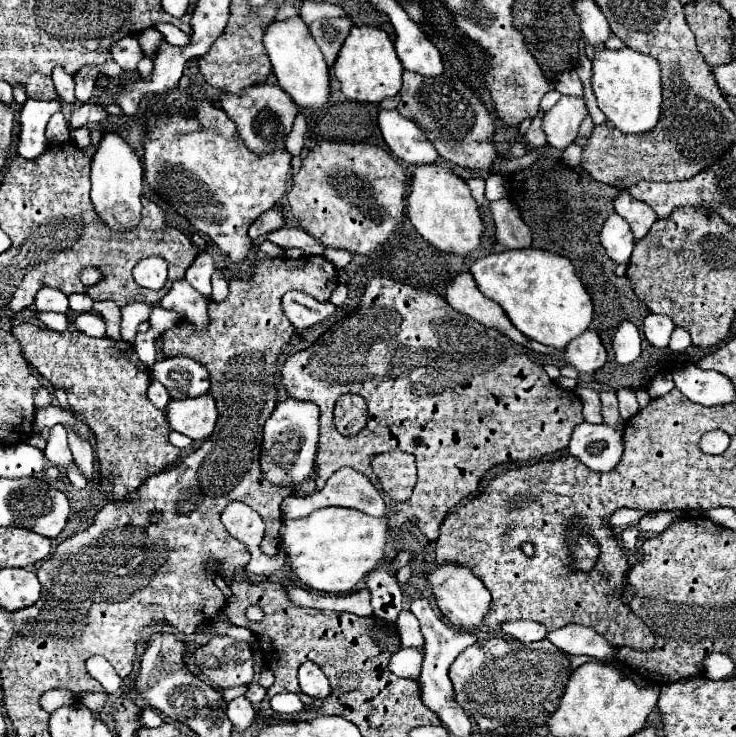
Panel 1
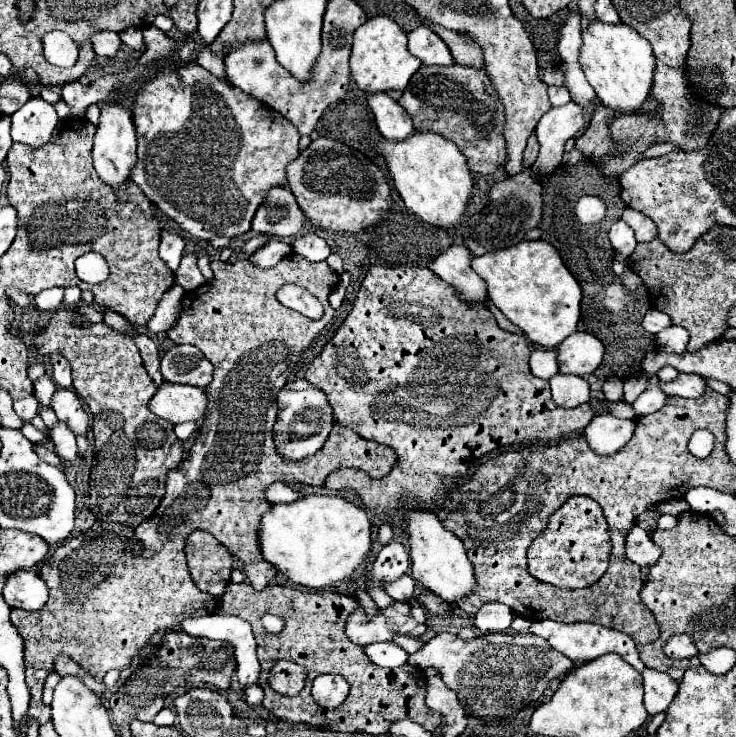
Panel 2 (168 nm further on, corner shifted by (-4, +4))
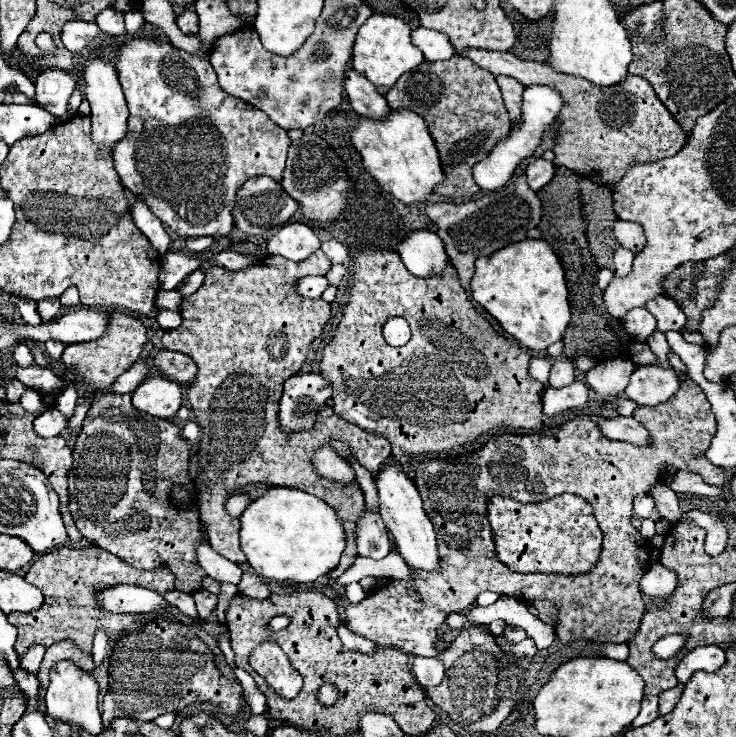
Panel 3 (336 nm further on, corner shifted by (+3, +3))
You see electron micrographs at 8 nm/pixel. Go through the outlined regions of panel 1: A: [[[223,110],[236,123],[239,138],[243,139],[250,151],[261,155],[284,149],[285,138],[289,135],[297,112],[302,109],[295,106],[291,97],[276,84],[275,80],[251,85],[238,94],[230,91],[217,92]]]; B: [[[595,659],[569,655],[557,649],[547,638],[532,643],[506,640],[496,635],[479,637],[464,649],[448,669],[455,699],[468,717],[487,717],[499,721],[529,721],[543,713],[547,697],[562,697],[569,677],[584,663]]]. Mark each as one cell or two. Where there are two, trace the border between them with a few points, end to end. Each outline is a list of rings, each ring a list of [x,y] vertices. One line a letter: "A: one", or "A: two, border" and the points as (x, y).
A: one
B: one

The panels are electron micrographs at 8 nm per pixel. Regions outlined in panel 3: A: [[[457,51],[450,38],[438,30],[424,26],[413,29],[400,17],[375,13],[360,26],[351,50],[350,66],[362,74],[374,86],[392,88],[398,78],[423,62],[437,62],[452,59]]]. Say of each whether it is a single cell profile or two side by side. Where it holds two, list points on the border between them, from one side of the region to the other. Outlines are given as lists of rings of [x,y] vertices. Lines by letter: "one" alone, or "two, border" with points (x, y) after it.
A: two, border (413, 29), (410, 33), (411, 41), (423, 54), (424, 58)

